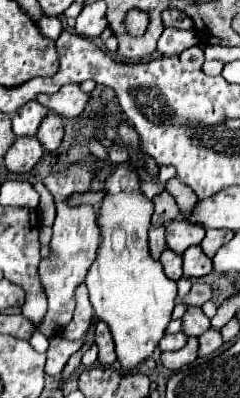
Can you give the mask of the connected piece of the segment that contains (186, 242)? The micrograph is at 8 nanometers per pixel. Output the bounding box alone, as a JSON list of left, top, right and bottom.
[166,218,206,254]

